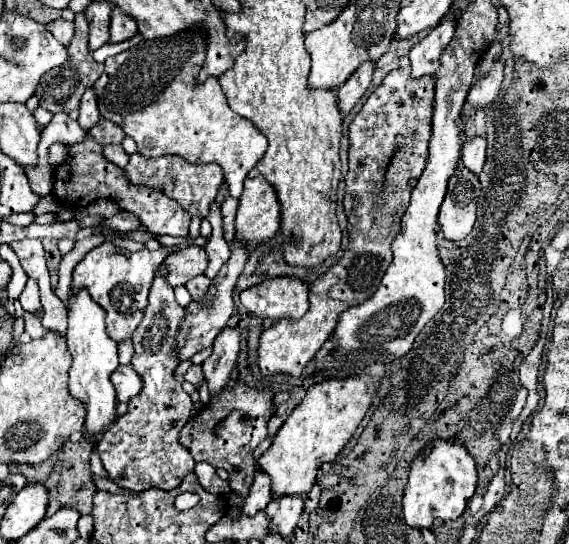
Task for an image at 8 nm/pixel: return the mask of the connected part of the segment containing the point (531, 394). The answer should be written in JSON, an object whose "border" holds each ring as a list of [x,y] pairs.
{"border":[[[547,333],[546,337],[540,337],[540,341],[536,341],[536,345],[532,347],[532,353],[528,353],[528,357],[524,357],[524,361],[520,363],[520,383],[526,389],[528,397],[526,397],[526,405],[524,405],[524,409],[520,413],[520,421],[514,423],[512,433],[520,433],[520,427],[524,425],[524,421],[538,407],[538,401],[540,401],[540,395],[538,395],[538,369],[540,369],[546,341]]]}

